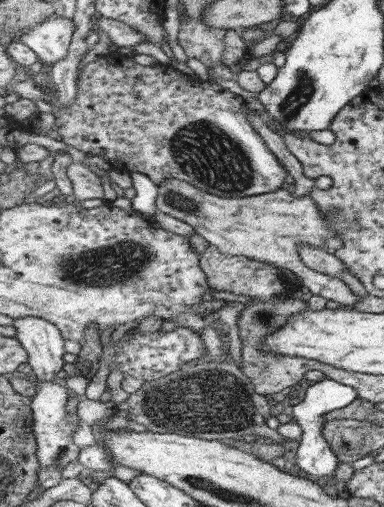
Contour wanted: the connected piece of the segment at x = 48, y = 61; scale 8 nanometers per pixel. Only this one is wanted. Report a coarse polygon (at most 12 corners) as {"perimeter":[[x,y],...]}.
{"perimeter":[[44,19],[18,37],[39,56],[41,74],[67,57],[75,19]]}

